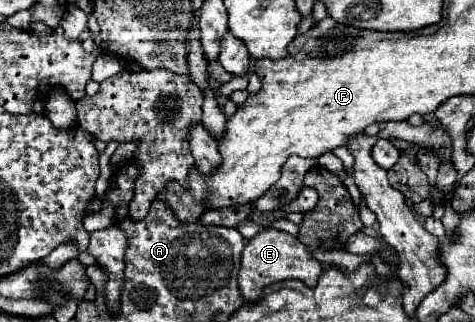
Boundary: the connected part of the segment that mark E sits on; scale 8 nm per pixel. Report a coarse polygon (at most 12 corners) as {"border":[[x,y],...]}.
{"border":[[262,230],[242,252],[244,300],[300,280],[314,286],[320,262],[294,236]]}

